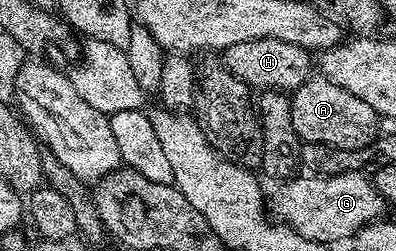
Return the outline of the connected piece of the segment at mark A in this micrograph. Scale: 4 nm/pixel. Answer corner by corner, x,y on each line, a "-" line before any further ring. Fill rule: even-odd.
320,75
309,76
299,88
291,93
291,123
295,123
295,131
302,142
311,145
327,145
331,149
361,149
365,145
370,145
378,136
377,121
379,115
363,99
358,99
356,95
351,95
351,91
343,91
331,79

